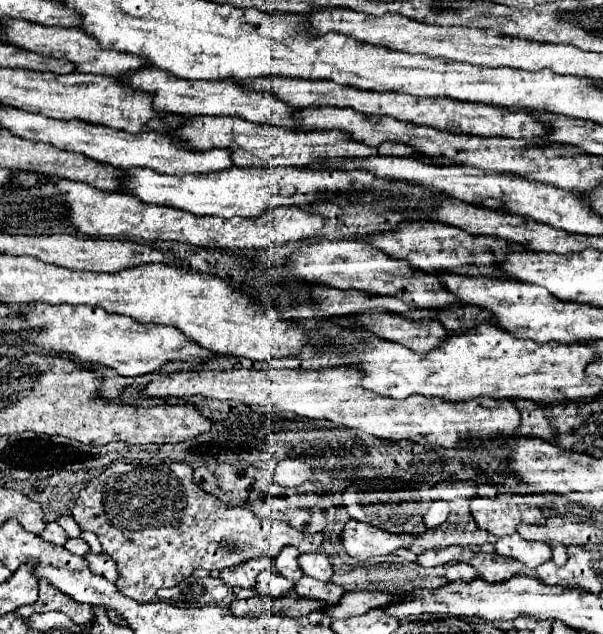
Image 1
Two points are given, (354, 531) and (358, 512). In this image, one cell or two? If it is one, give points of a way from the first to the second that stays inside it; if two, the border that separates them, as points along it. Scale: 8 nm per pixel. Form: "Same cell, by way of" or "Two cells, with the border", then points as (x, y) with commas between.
Two cells, with the border (351, 519), (388, 530), (391, 534), (409, 533), (421, 536)

